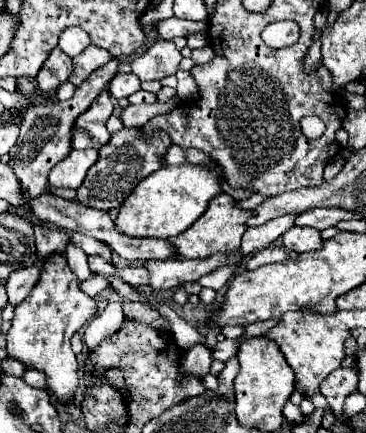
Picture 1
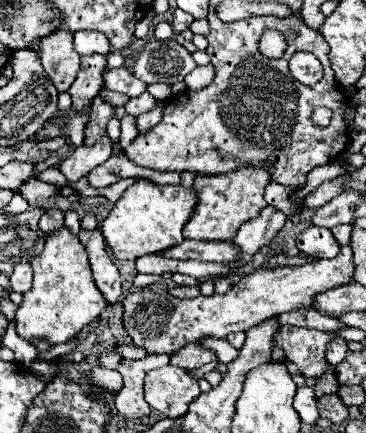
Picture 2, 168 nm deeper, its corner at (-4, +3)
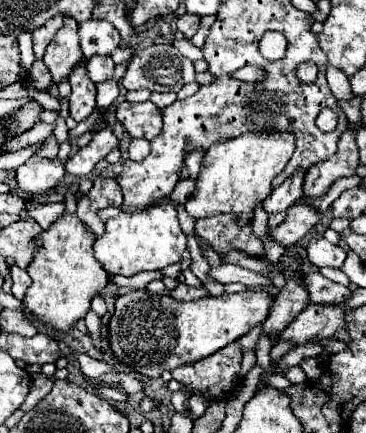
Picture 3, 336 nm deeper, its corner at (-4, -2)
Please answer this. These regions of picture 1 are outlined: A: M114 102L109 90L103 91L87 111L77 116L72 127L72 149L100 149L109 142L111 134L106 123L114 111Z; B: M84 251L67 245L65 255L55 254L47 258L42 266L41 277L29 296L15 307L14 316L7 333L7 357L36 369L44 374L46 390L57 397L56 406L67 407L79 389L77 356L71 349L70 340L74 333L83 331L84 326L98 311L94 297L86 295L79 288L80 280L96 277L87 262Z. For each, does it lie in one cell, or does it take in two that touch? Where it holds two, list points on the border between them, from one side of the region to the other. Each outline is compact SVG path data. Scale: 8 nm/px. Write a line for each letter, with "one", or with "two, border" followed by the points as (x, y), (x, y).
A: one
B: two, border (64, 255), (68, 268), (80, 279)

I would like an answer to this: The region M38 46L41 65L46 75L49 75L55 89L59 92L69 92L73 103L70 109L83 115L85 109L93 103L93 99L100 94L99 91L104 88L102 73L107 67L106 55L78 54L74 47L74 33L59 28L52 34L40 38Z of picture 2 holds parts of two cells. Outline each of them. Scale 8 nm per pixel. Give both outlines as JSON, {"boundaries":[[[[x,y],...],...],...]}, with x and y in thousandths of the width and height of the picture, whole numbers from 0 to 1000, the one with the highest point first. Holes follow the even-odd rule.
{"boundaries":[[[[158,65],[104,95],[112,150],[150,206],[178,212],[219,162],[219,125],[205,118],[202,76]]],[[[219,127],[219,162],[208,182],[180,210],[194,222],[194,249],[199,256],[227,266],[238,247],[254,238],[254,229],[273,217],[284,203],[279,178],[290,162],[290,127]]]]}

